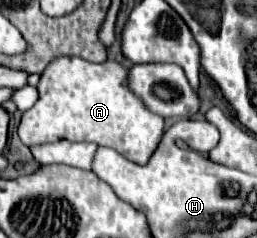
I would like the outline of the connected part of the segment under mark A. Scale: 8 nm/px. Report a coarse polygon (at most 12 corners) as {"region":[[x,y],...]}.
{"region":[[55,57],[23,113],[27,147],[59,139],[145,165],[163,119],[115,61]]}

